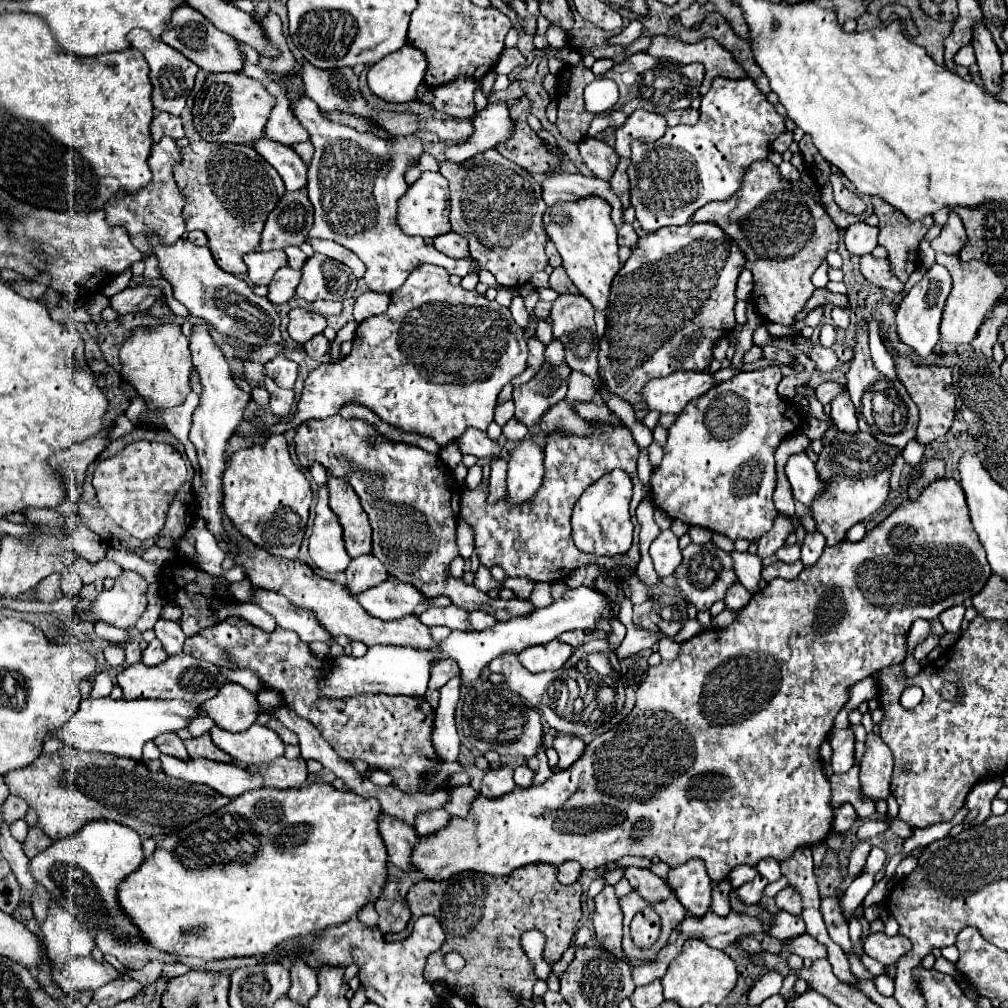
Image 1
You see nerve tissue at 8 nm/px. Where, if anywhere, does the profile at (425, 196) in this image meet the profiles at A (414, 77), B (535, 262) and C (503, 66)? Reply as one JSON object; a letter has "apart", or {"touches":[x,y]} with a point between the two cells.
{"A":"apart","B":{"touches":[448,198]},"C":"apart"}

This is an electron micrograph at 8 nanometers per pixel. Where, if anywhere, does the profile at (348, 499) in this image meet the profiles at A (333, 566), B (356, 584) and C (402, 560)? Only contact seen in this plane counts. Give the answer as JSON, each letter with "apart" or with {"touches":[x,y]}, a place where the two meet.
{"A":{"touches":[339,522]},"B":{"touches":[362,554]},"C":{"touches":[361,506]}}

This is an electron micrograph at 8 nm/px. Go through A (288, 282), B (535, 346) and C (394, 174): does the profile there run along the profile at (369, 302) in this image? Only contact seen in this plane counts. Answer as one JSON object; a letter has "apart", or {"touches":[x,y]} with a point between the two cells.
{"A":"apart","B":"apart","C":{"touches":[380,292]}}

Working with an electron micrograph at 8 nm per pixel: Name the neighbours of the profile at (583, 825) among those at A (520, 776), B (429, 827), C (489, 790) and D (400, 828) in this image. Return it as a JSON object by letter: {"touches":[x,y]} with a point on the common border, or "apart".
{"A":{"touches":[524,787]},"B":{"touches":[437,831]},"C":{"touches":[498,796]},"D":{"touches":[411,855]}}

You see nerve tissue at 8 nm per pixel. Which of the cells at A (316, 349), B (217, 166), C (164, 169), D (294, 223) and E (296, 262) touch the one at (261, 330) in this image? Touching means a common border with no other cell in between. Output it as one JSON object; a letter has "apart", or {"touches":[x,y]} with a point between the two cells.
{"A":"apart","B":{"touches":[218,264]},"C":{"touches":[161,243]},"D":"apart","E":"apart"}

